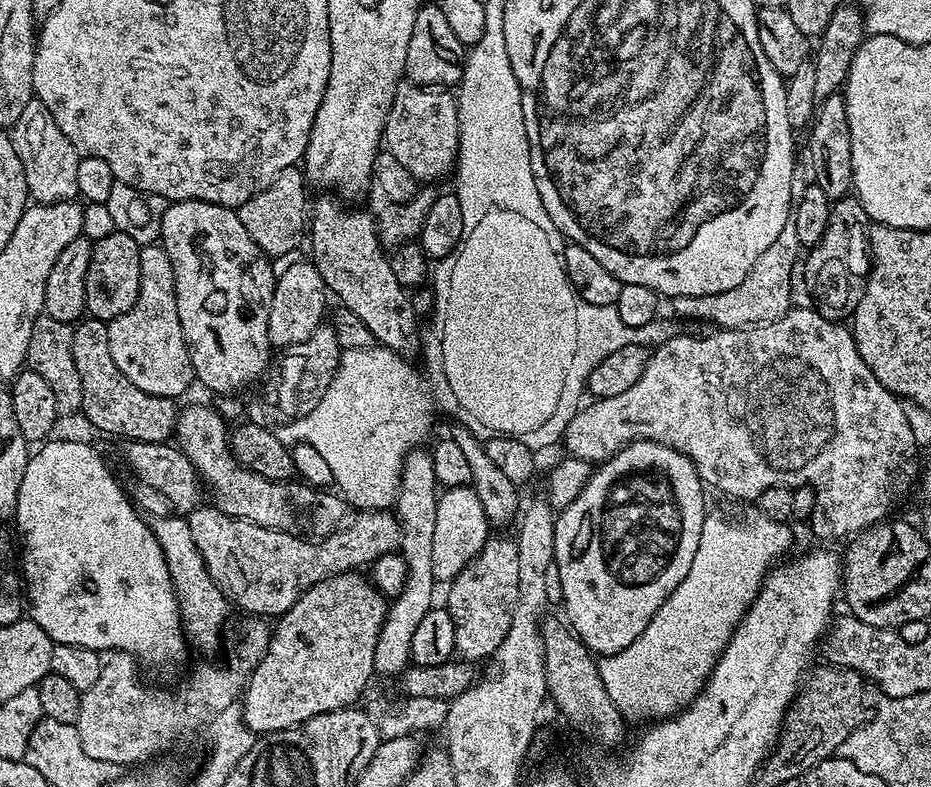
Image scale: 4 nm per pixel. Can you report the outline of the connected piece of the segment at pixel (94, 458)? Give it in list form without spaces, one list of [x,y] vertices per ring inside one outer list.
[[[49,439],[41,443],[40,448],[31,453],[26,466],[26,474],[22,474],[22,486],[18,489],[18,506],[14,524],[20,527],[20,540],[24,543],[24,556],[22,552],[22,580],[26,585],[26,600],[32,603],[30,618],[38,626],[49,630],[64,628],[63,643],[74,646],[86,646],[97,650],[111,650],[112,652],[124,652],[141,665],[149,664],[152,668],[164,668],[167,664],[180,664],[184,660],[184,648],[186,649],[186,637],[184,626],[180,621],[180,607],[176,601],[176,591],[170,578],[170,570],[166,566],[166,558],[154,538],[152,529],[147,519],[143,520],[132,509],[126,493],[120,489],[118,481],[112,477],[104,460],[88,444],[80,440],[56,440]]]

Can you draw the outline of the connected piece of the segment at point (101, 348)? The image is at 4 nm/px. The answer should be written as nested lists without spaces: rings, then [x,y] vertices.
[[[84,318],[72,329],[72,353],[78,379],[82,382],[82,406],[80,412],[100,432],[108,436],[121,436],[121,441],[165,443],[173,435],[178,404],[167,396],[146,394],[138,390],[122,370],[118,370],[110,355],[108,325],[105,321]]]

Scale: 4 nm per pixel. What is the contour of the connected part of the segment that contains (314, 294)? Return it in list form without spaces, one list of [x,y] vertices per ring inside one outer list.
[[[307,259],[292,264],[284,273],[276,276],[276,285],[270,298],[270,318],[268,319],[268,343],[273,349],[287,350],[298,342],[306,342],[314,330],[322,327],[326,309],[329,307],[330,293],[324,287],[324,280],[318,270]]]

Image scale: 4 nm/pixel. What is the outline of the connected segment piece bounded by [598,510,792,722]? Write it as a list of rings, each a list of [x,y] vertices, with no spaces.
[[[759,510],[753,511],[753,516],[745,524],[727,524],[720,516],[705,515],[702,534],[698,538],[698,550],[694,554],[694,562],[690,562],[690,570],[686,574],[686,578],[682,578],[682,582],[674,590],[674,594],[670,594],[670,598],[666,598],[666,602],[662,602],[662,606],[656,611],[654,618],[650,618],[650,626],[646,626],[646,630],[642,630],[642,634],[638,634],[638,638],[634,638],[634,642],[630,642],[630,646],[626,646],[626,650],[618,650],[618,654],[599,657],[598,674],[602,674],[602,686],[606,686],[606,694],[610,694],[610,702],[614,702],[614,706],[618,706],[620,715],[624,717],[625,721],[659,722],[667,720],[668,717],[675,716],[677,712],[687,708],[693,698],[703,690],[704,683],[707,682],[709,674],[714,670],[716,659],[724,652],[724,647],[728,645],[728,639],[732,637],[734,630],[740,625],[740,619],[747,614],[748,607],[754,602],[754,598],[758,594],[765,576],[773,567],[774,561],[783,557],[785,555],[783,552],[791,546],[792,532],[790,529],[788,524],[774,522],[762,515]]]

